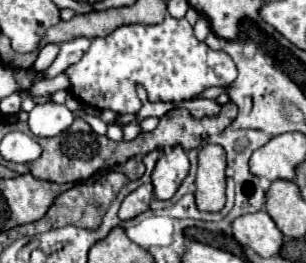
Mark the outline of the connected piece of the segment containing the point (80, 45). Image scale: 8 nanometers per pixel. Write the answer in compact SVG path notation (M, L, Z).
M77 38L73 42L63 42L59 56L55 58L55 62L45 72L39 74L39 80L43 80L43 78L55 78L57 74L61 74L63 70L67 70L69 66L77 64L81 60L81 56L89 50L89 44L91 42L87 38Z

